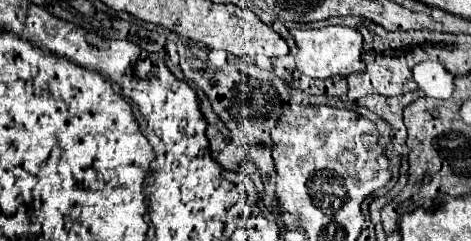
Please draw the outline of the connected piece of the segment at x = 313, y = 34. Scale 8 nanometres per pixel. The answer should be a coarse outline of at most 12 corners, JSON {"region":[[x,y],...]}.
{"region":[[350,27],[290,29],[312,79],[364,71]]}

